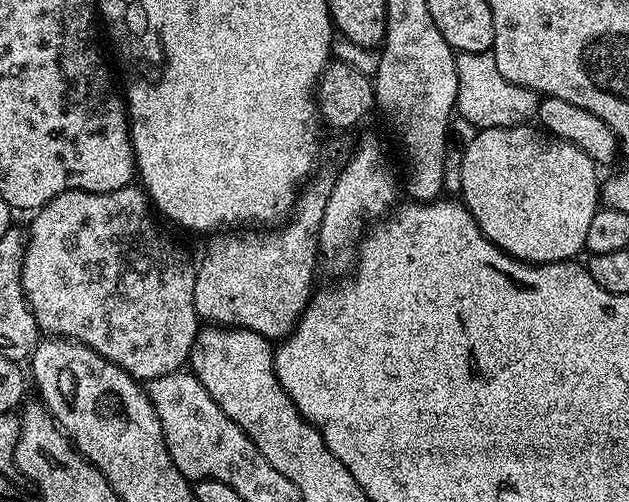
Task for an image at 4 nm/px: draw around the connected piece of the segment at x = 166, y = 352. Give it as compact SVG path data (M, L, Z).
M129 187L110 191L109 193L87 193L86 191L68 191L59 193L50 203L35 210L32 226L26 229L26 244L24 246L24 262L20 282L24 288L24 297L32 309L34 319L38 323L41 334L49 338L66 337L69 341L80 341L90 347L98 355L108 361L113 361L122 367L130 376L141 383L158 379L162 375L179 373L189 364L192 348L196 342L196 334L202 328L202 322L196 315L194 307L194 279L196 265L188 258L188 253L180 245L175 245L166 234L160 230L161 222L154 212L154 206L148 199L148 194L140 187Z

